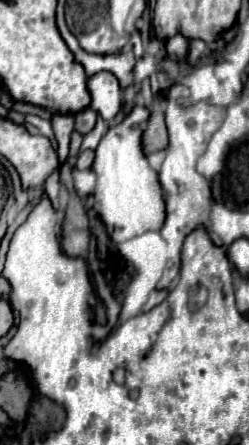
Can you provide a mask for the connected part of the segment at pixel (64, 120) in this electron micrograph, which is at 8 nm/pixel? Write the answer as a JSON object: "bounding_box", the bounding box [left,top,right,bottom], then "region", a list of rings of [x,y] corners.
{"bounding_box":[52,114,74,164],"region":[[[54,114],[54,118],[52,118],[52,126],[54,126],[56,140],[58,140],[58,160],[60,160],[60,164],[64,164],[64,162],[66,162],[66,158],[68,158],[70,134],[74,132],[74,116],[66,116],[66,114]]]}

